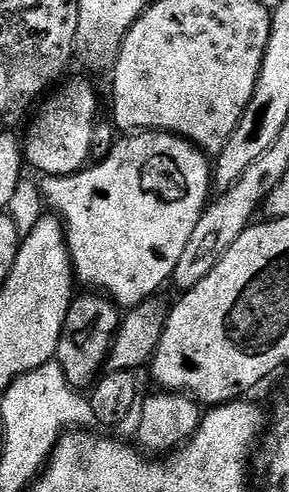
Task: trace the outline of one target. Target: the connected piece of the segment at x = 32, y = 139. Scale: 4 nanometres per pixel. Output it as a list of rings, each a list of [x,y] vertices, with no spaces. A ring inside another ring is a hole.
[[[81,78],[68,82],[58,85],[40,103],[37,119],[28,123],[29,135],[23,138],[26,163],[45,174],[75,173],[84,164],[85,158],[87,162],[93,148],[93,128],[98,117],[93,86]]]

